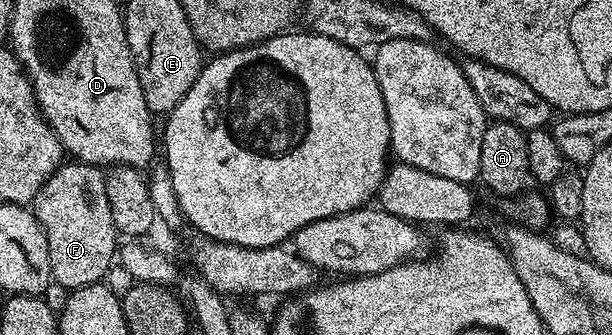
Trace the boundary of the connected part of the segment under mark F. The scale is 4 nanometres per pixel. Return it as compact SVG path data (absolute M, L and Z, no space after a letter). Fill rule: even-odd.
M75 160L63 163L37 192L32 201L32 211L48 240L48 262L53 283L73 290L99 283L105 277L118 250L118 231L101 167Z

